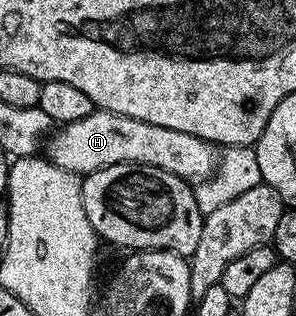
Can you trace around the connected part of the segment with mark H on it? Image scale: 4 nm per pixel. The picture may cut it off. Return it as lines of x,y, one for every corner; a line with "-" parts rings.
101,110
88,114
88,118
80,118
71,124
61,125
45,141
44,152
56,166
75,174
89,174
117,164
143,164
144,166
156,166
160,170
168,170
168,174
176,174
176,178
187,182
201,182
215,175
220,159
215,145
196,138
192,134
184,134
184,130
168,130
168,126
152,126
152,122
140,122
124,114

